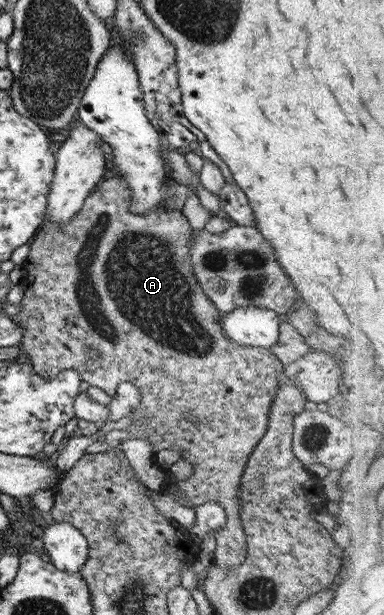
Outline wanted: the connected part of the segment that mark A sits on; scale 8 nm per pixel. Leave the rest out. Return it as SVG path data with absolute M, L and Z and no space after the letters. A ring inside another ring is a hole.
M116 176L104 180L100 186L95 187L84 199L80 210L64 224L42 223L35 235L28 241L29 251L22 267L26 270L24 281L24 294L19 302L20 313L18 313L18 326L22 328L22 337L19 346L23 352L24 360L31 365L34 373L43 378L52 378L62 370L73 370L78 372L80 380L91 386L103 390L110 398L115 395L115 390L120 383L132 383L141 394L141 403L137 408L128 414L130 424L126 431L136 440L148 440L153 444L153 452L162 448L171 448L182 451L180 459L186 459L192 465L192 472L188 478L172 482L178 487L181 494L186 496L187 502L182 506L194 508L206 501L216 501L224 509L226 520L215 535L215 548L212 562L220 569L235 569L245 559L246 534L243 532L241 520L237 513L236 487L239 484L243 473L245 462L256 446L256 443L263 437L268 426L268 413L276 387L282 382L282 364L274 357L269 349L238 346L232 339L224 336L220 328L220 313L214 304L204 296L198 281L191 269L189 252L191 249L191 236L196 230L192 229L181 211L168 209L167 207L154 207L142 214L134 214L129 211L129 186L124 179ZM85 348L98 350L98 361L88 361L85 357Z

